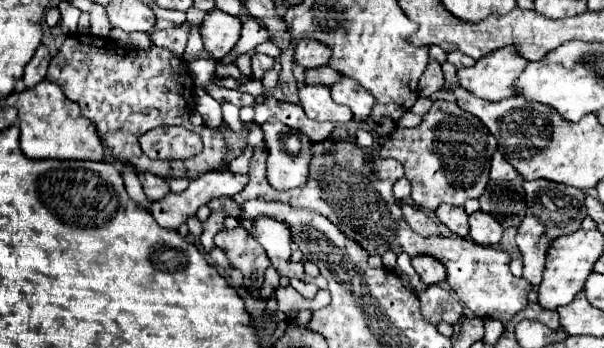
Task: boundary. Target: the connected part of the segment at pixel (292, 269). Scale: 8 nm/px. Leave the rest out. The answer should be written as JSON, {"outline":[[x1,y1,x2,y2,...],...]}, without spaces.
{"outline":[[257,218,251,236,265,248,271,266,279,276,300,279,304,275,301,262,291,262,291,230,277,220]]}

